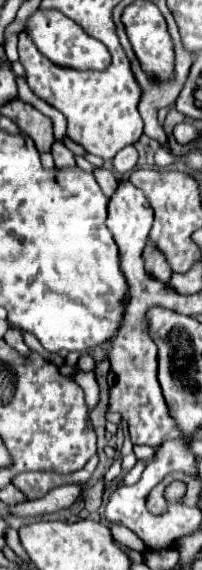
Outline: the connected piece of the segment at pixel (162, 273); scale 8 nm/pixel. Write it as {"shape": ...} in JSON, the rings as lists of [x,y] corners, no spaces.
{"shape":[[[147,242],[145,250],[143,250],[143,258],[145,258],[145,262],[147,262],[145,268],[147,268],[147,272],[149,272],[151,276],[155,276],[155,278],[161,280],[161,282],[167,282],[167,280],[169,280],[169,276],[171,276],[173,272],[171,272],[171,268],[169,268],[165,256],[159,252],[159,248],[153,246],[153,242]]]}

